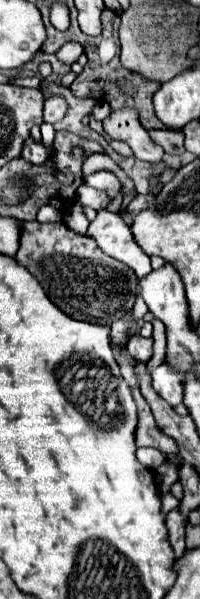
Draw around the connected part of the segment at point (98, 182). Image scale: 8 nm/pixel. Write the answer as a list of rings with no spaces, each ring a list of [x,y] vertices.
[[[96,172],[96,174],[90,174],[84,178],[84,182],[92,188],[100,188],[100,190],[106,190],[112,198],[120,192],[122,184],[118,182],[118,178],[112,174],[112,172]]]

